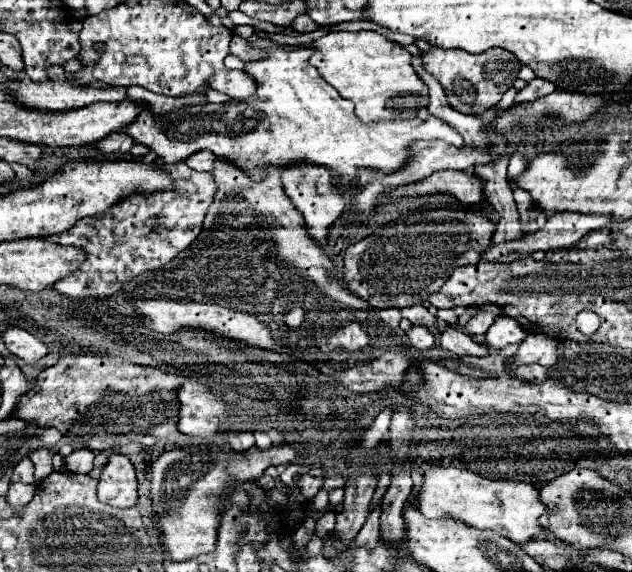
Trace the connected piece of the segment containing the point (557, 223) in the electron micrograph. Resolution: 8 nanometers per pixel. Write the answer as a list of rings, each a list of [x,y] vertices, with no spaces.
[[[557,212],[557,214],[551,214],[549,216],[549,220],[547,220],[547,224],[543,226],[543,228],[539,228],[537,232],[533,232],[533,234],[525,234],[521,240],[517,240],[517,242],[503,242],[503,244],[499,244],[499,246],[489,246],[485,252],[483,252],[483,260],[487,260],[487,262],[491,262],[491,260],[495,260],[495,262],[513,262],[513,260],[519,260],[519,258],[527,258],[531,252],[535,252],[535,250],[553,250],[553,248],[571,248],[571,246],[575,246],[585,234],[589,234],[589,232],[593,232],[593,230],[599,230],[599,228],[603,228],[603,226],[607,226],[607,224],[611,224],[611,222],[615,222],[613,220],[613,216],[593,216],[593,214],[589,214],[589,216],[581,216],[579,212],[575,214],[575,212]]]

